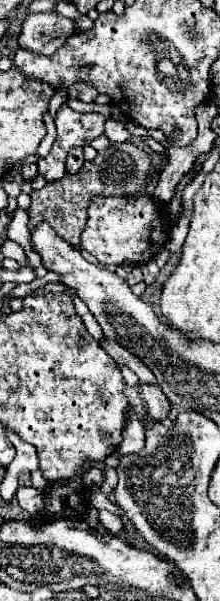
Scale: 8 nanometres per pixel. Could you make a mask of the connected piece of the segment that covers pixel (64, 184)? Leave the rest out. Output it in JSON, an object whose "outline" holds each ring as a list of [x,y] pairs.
{"outline":[[[131,142],[111,144],[107,150],[101,150],[95,160],[85,160],[83,168],[77,174],[65,174],[61,180],[47,182],[41,190],[31,192],[29,208],[29,228],[35,228],[39,222],[49,222],[51,228],[65,238],[69,244],[79,246],[79,238],[87,220],[87,206],[97,194],[115,194],[129,196],[143,192],[149,180],[151,158],[145,150]]]}

